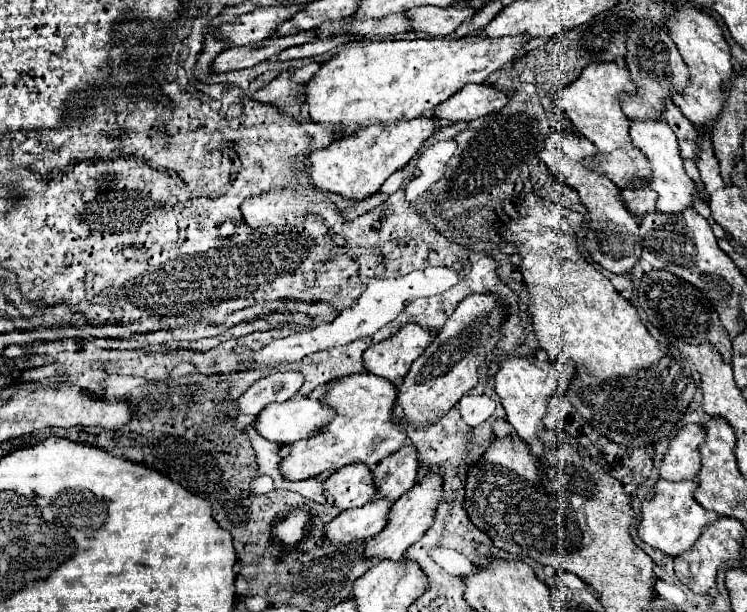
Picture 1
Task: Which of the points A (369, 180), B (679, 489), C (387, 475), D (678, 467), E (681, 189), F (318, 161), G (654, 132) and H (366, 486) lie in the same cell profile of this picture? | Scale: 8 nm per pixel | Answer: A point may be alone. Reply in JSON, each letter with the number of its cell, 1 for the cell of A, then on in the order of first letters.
{"A":1,"B":2,"C":3,"D":4,"E":5,"F":1,"G":5,"H":6}

